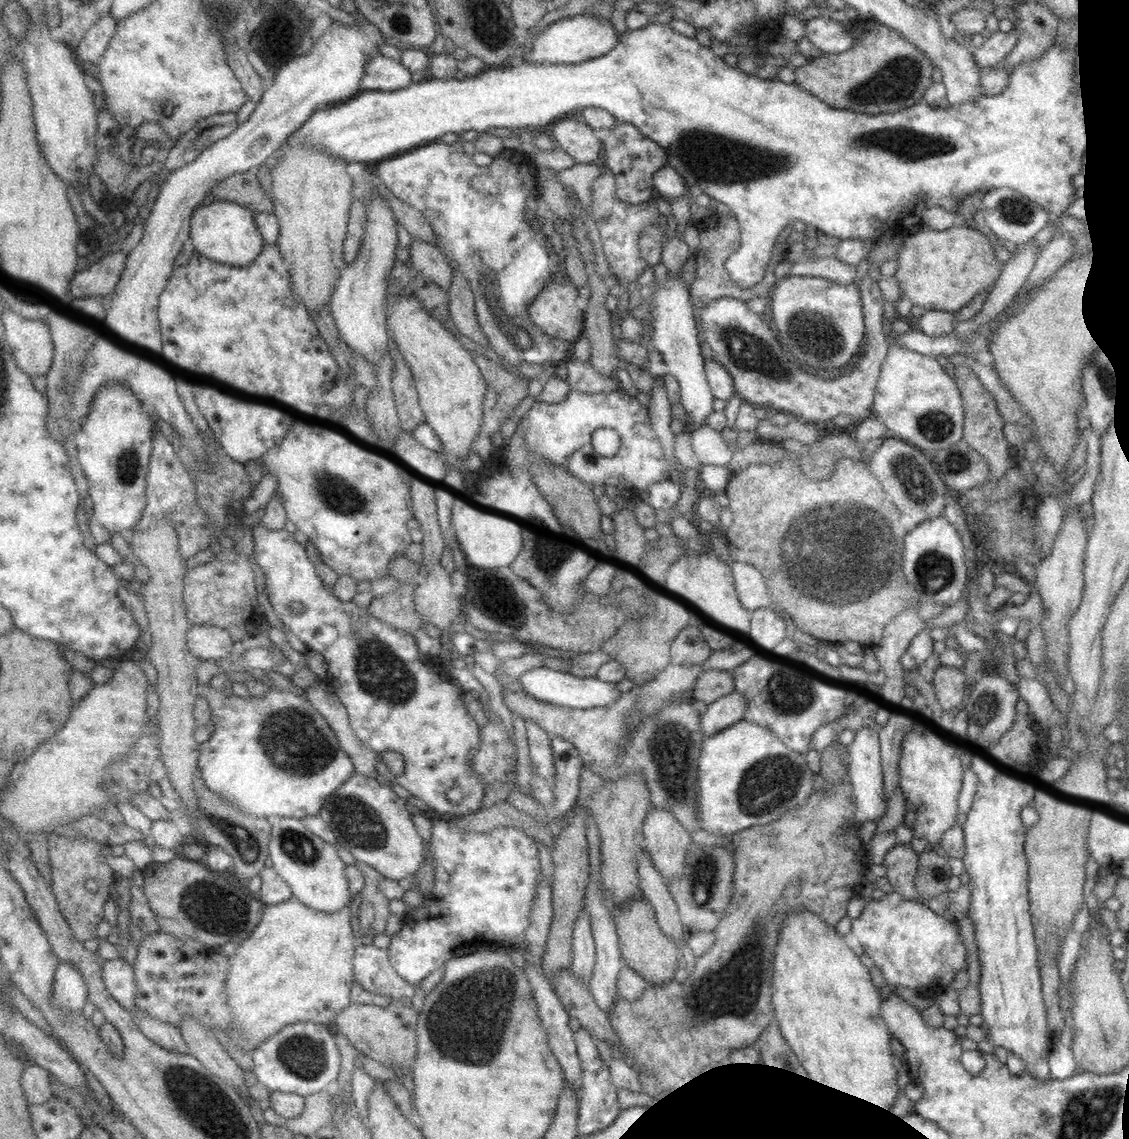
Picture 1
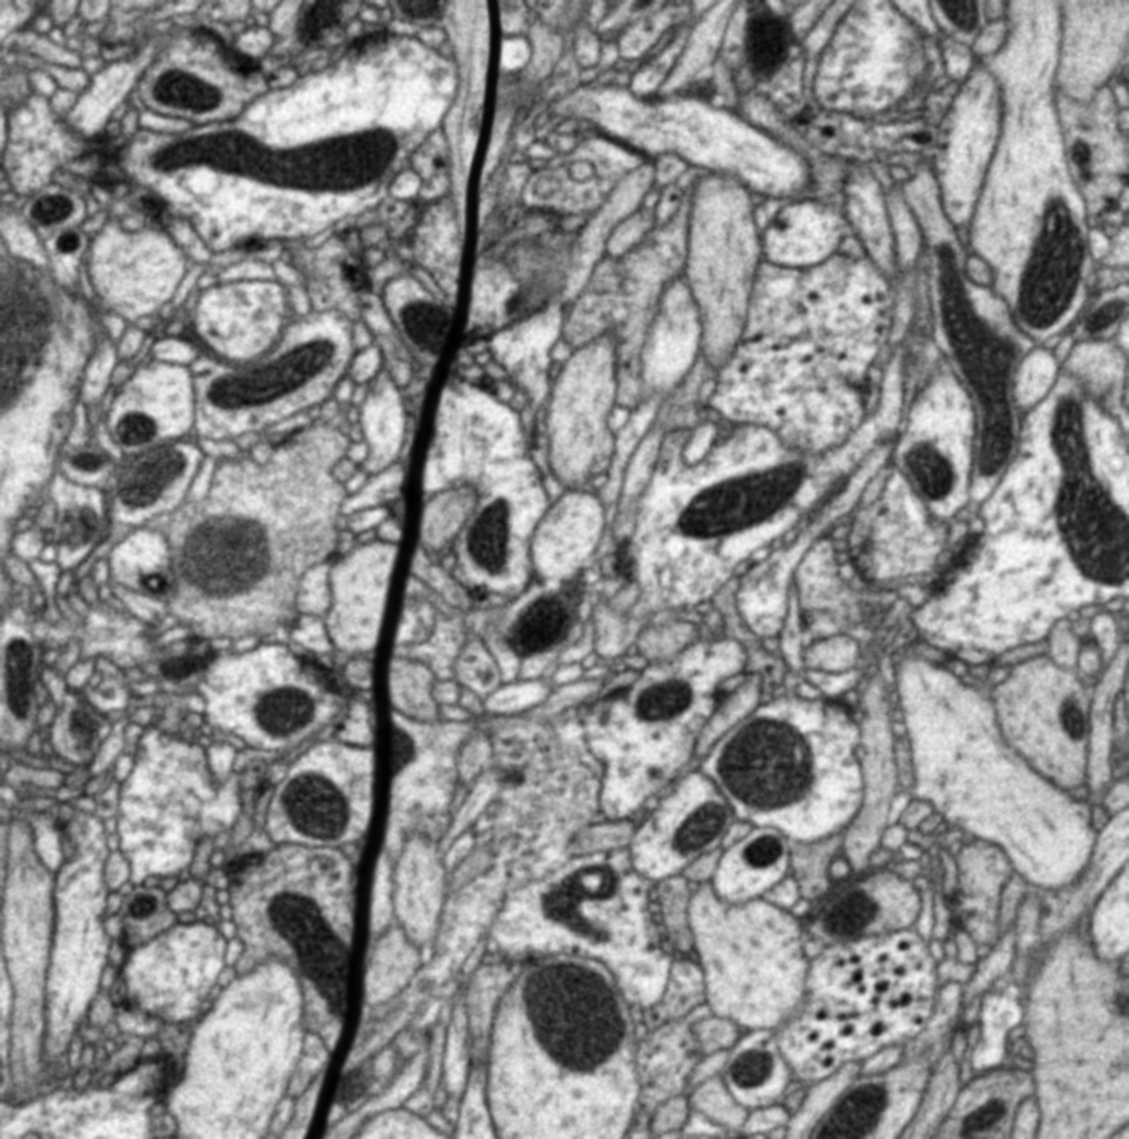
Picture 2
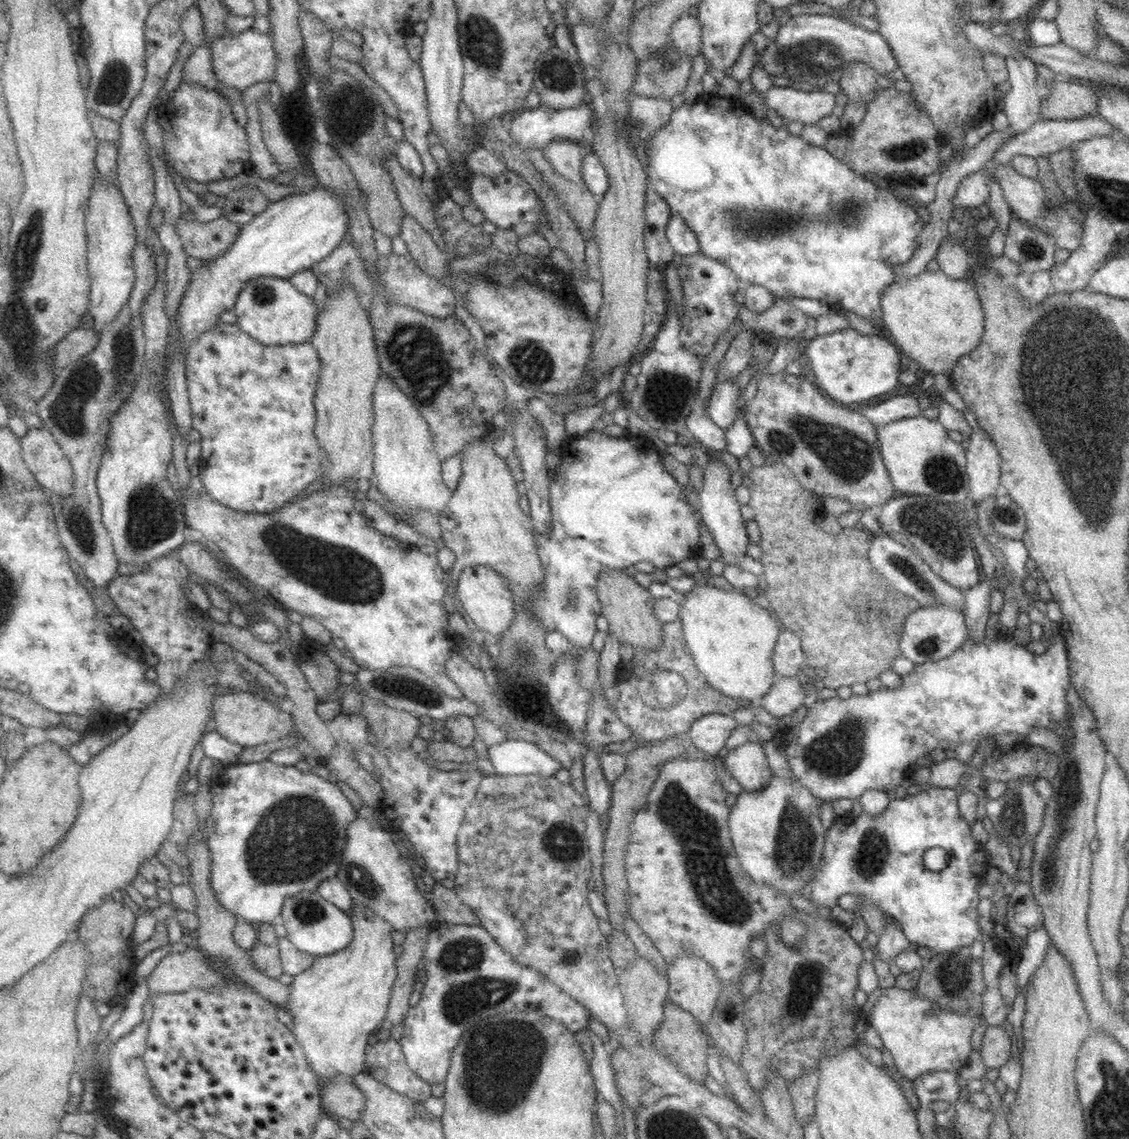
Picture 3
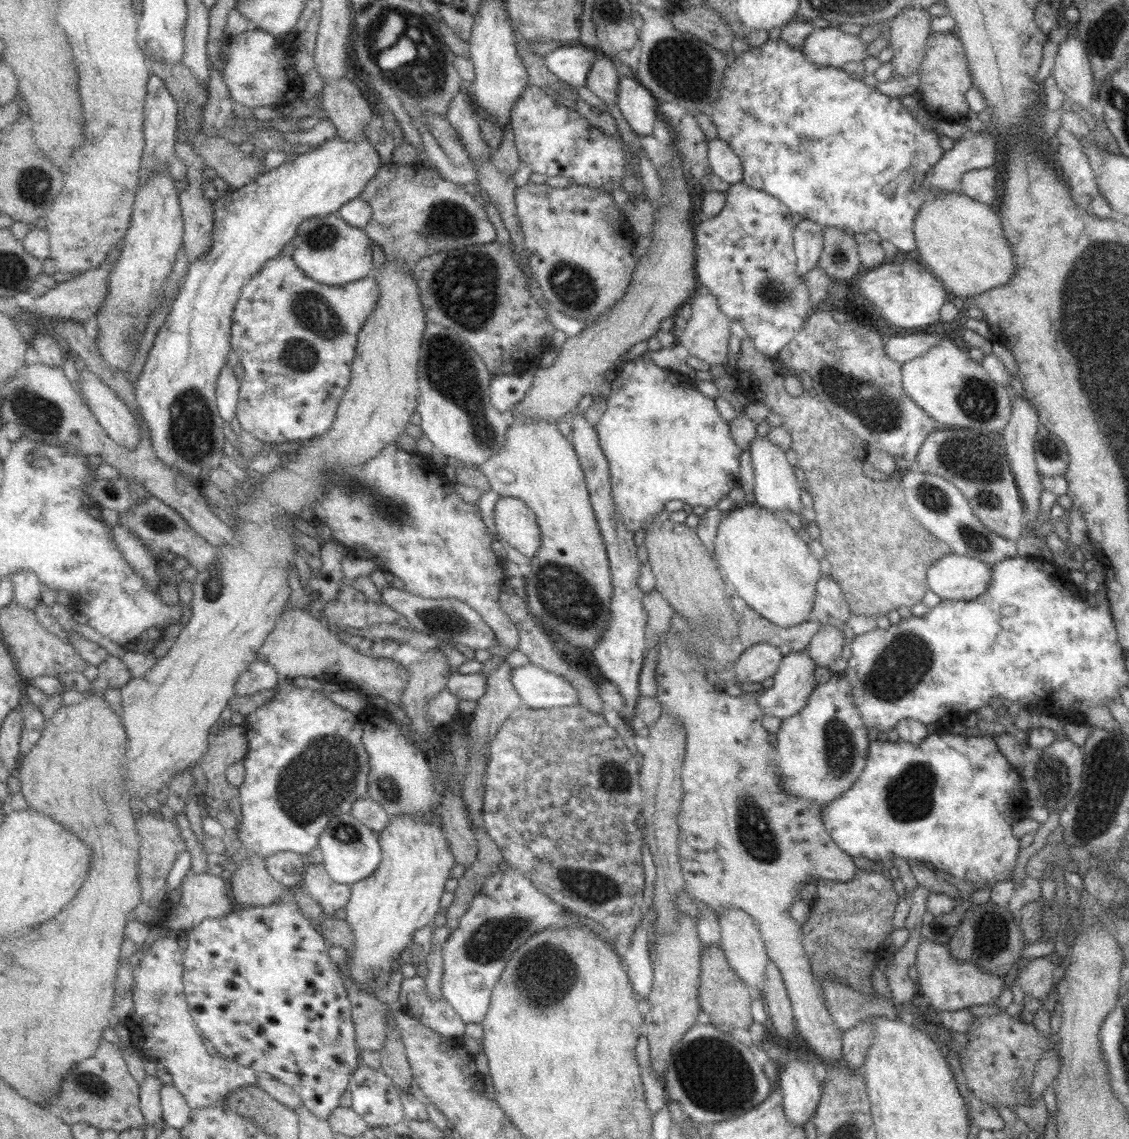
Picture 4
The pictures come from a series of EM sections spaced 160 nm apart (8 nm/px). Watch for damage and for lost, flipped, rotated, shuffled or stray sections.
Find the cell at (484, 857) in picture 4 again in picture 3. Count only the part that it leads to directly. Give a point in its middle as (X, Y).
(446, 903)

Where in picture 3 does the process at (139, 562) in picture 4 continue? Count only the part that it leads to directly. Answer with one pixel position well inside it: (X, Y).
(89, 393)

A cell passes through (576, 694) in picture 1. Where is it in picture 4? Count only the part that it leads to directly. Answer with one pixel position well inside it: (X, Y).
(536, 687)

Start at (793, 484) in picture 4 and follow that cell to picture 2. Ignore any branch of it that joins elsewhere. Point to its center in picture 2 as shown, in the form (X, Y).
(383, 416)

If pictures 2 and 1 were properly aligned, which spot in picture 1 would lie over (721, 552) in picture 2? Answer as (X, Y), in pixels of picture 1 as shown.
(330, 533)

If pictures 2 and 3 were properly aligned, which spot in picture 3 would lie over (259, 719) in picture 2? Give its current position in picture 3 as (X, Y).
(844, 777)

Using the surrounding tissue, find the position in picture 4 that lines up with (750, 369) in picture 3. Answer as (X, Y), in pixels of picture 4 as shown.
(798, 307)

